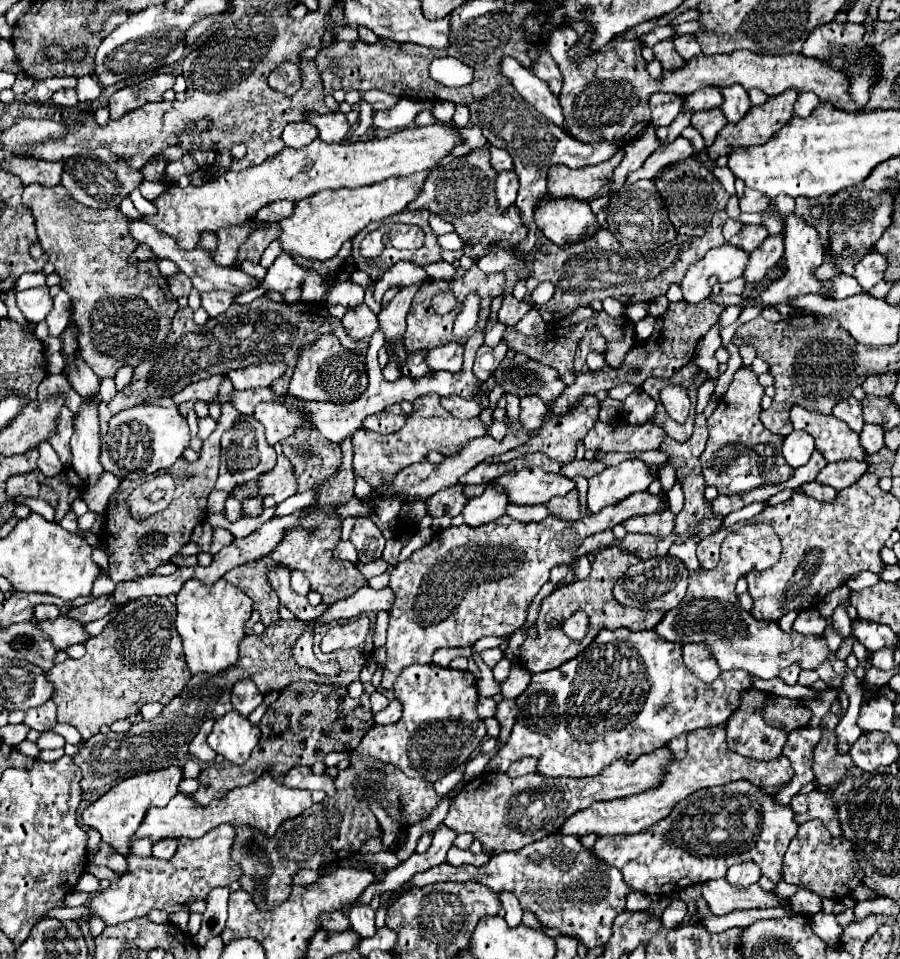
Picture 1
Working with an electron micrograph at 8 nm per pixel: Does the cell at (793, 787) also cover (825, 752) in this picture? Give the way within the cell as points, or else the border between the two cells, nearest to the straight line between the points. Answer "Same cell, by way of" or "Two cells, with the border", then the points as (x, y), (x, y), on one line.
Two cells, with the border (815, 780), (815, 775), (812, 769), (812, 761), (814, 756), (814, 749), (817, 747), (817, 744), (819, 744), (822, 738), (822, 729)

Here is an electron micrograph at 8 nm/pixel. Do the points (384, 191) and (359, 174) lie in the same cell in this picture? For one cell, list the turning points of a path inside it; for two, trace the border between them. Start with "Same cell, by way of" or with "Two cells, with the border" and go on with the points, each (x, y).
Two cells, with the border (323, 190), (360, 188), (361, 186), (378, 184), (380, 181), (388, 180), (390, 177), (410, 176), (419, 172)

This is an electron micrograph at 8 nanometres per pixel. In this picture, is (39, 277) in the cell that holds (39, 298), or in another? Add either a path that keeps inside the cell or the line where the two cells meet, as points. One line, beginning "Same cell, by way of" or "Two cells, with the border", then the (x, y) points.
Two cells, with the border (16, 292), (29, 290), (29, 288), (41, 288), (47, 285)

